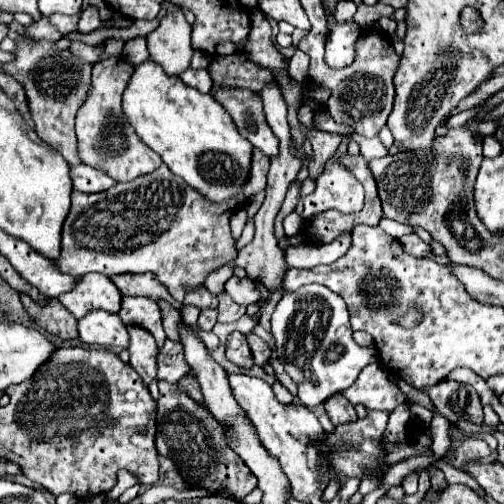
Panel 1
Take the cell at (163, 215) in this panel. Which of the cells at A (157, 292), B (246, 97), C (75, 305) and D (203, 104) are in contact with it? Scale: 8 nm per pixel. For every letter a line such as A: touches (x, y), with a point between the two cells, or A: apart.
A: touches (154, 278)
B: touches (262, 152)
C: touches (97, 272)
D: touches (205, 195)

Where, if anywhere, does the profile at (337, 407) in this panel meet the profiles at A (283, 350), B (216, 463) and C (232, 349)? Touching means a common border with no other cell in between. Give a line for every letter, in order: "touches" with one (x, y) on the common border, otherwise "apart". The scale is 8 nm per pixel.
A: touches (331, 395)
B: apart
C: apart

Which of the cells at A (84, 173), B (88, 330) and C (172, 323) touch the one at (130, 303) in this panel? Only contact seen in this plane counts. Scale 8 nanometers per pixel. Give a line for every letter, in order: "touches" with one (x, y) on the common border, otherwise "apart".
A: apart
B: touches (121, 320)
C: touches (161, 319)

